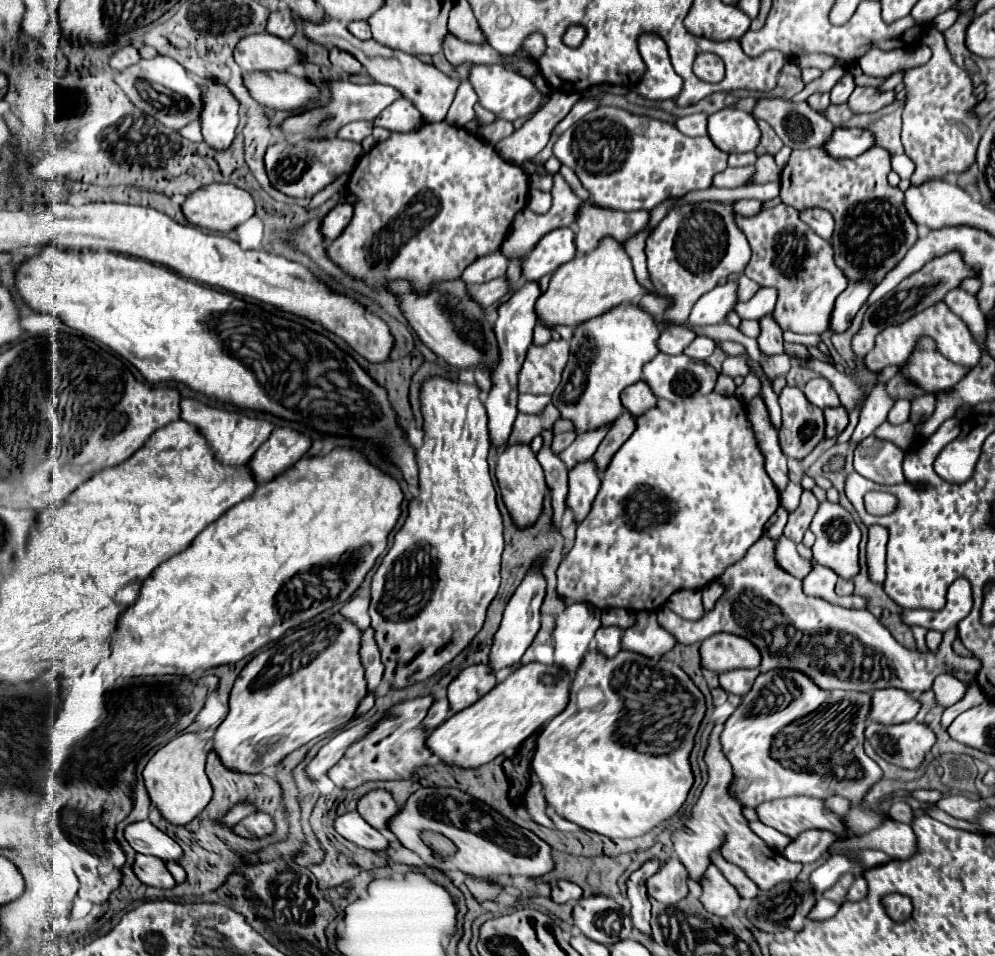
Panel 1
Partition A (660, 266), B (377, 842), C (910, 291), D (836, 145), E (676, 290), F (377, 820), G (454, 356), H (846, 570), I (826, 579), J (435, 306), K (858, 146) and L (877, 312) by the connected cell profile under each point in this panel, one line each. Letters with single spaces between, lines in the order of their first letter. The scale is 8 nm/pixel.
A E
B
C L
D K
F
G J
H
I

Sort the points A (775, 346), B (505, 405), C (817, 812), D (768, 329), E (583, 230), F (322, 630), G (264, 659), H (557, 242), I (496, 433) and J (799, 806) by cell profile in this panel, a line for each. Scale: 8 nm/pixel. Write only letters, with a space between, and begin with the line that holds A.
A D
B I
C J
E
F G
H

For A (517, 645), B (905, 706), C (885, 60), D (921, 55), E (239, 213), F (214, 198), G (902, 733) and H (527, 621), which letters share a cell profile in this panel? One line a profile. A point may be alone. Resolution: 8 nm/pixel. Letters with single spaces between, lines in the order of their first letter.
A H
B
C D
E F
G

